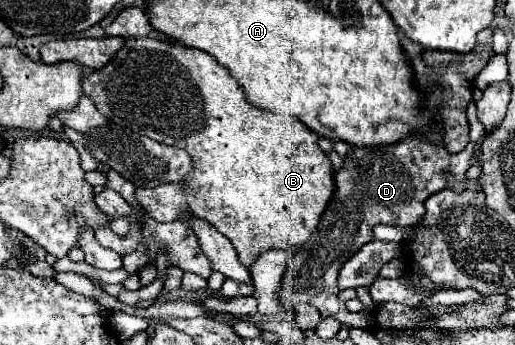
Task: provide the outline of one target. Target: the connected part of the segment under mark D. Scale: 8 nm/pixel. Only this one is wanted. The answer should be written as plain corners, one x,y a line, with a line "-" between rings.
406,137
396,145
352,147
344,157
344,167
334,173
336,197
330,201
318,231
308,239
304,249
296,251
288,265
282,281
282,301
290,307
310,303
322,317
332,315
350,327
372,329
372,323
364,313
350,313
344,307
344,301
338,299
338,273
342,265
372,239
372,227
376,223
396,227
410,227
418,223
426,211
424,201
446,189
450,183
462,181
466,183
466,189
478,189
478,181
466,177
472,155
474,143
468,143
460,153
448,153
442,143
422,137

